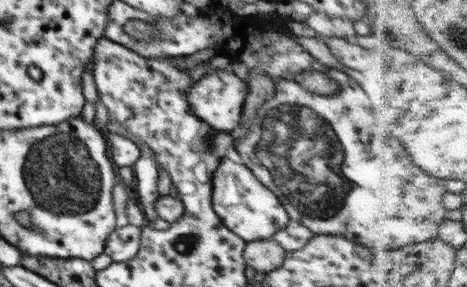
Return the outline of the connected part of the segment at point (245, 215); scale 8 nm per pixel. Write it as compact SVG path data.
M233 155L224 157L213 174L212 206L221 223L246 242L273 239L291 220L279 198Z

